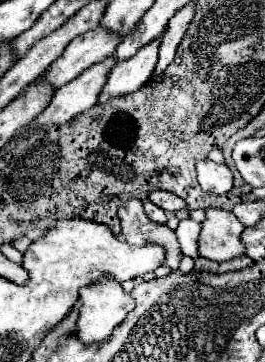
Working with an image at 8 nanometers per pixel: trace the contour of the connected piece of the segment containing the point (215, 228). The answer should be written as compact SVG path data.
M210 207L206 209L206 219L200 223L198 253L212 261L228 261L244 253L240 233L244 225L236 219L232 211Z

